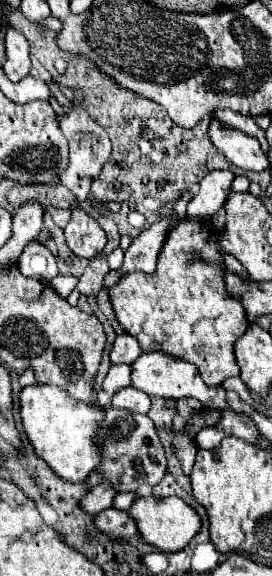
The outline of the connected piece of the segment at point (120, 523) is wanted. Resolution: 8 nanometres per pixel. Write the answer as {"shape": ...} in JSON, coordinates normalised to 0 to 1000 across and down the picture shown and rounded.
{"shape":[[[404,882],[404,885],[375,885],[368,892],[346,896],[346,913],[360,924],[404,931],[412,938],[441,941],[441,938],[471,938],[485,931],[507,927],[500,906],[449,885]]]}

